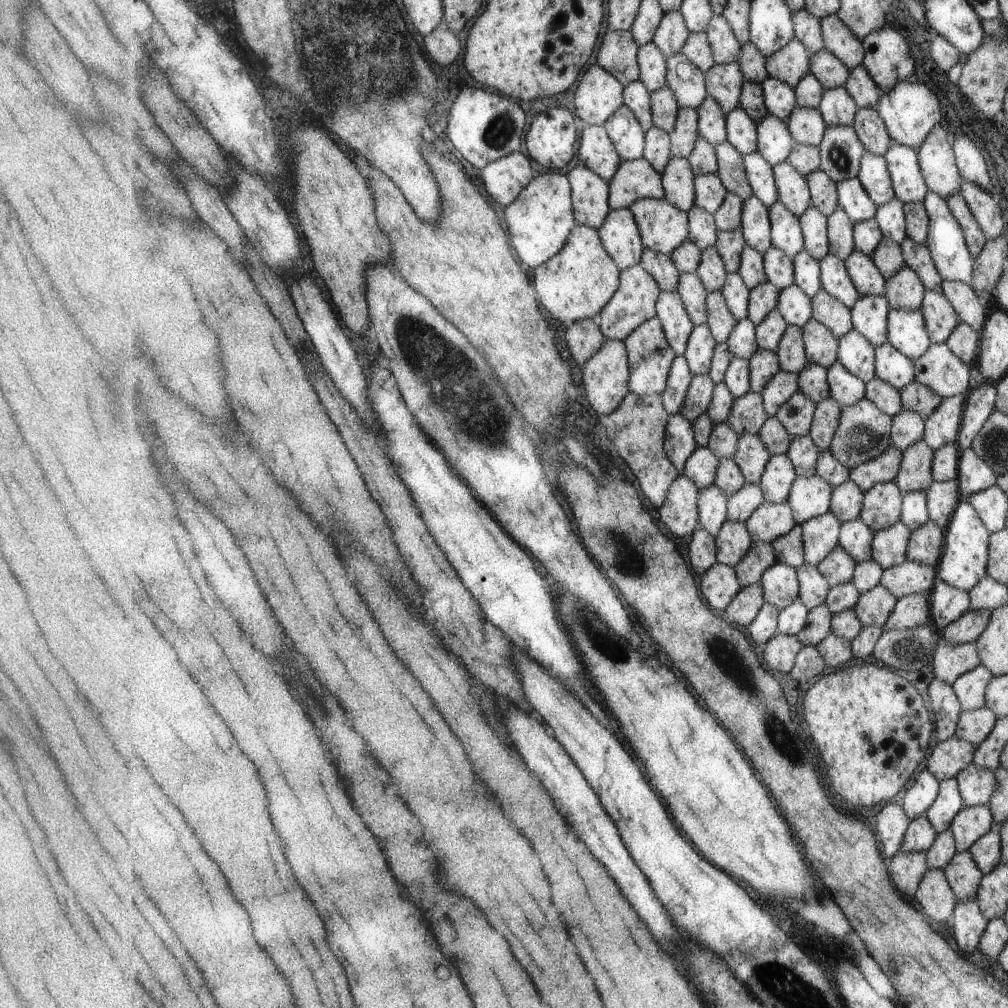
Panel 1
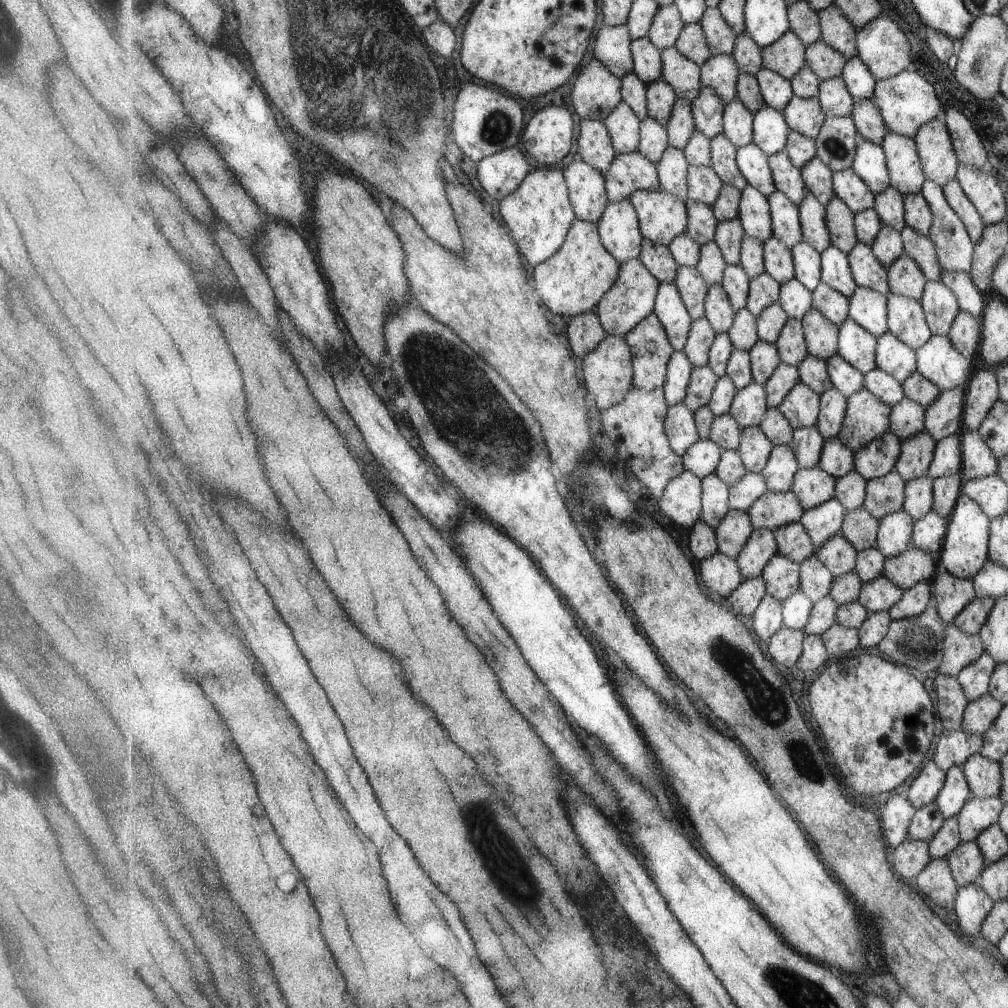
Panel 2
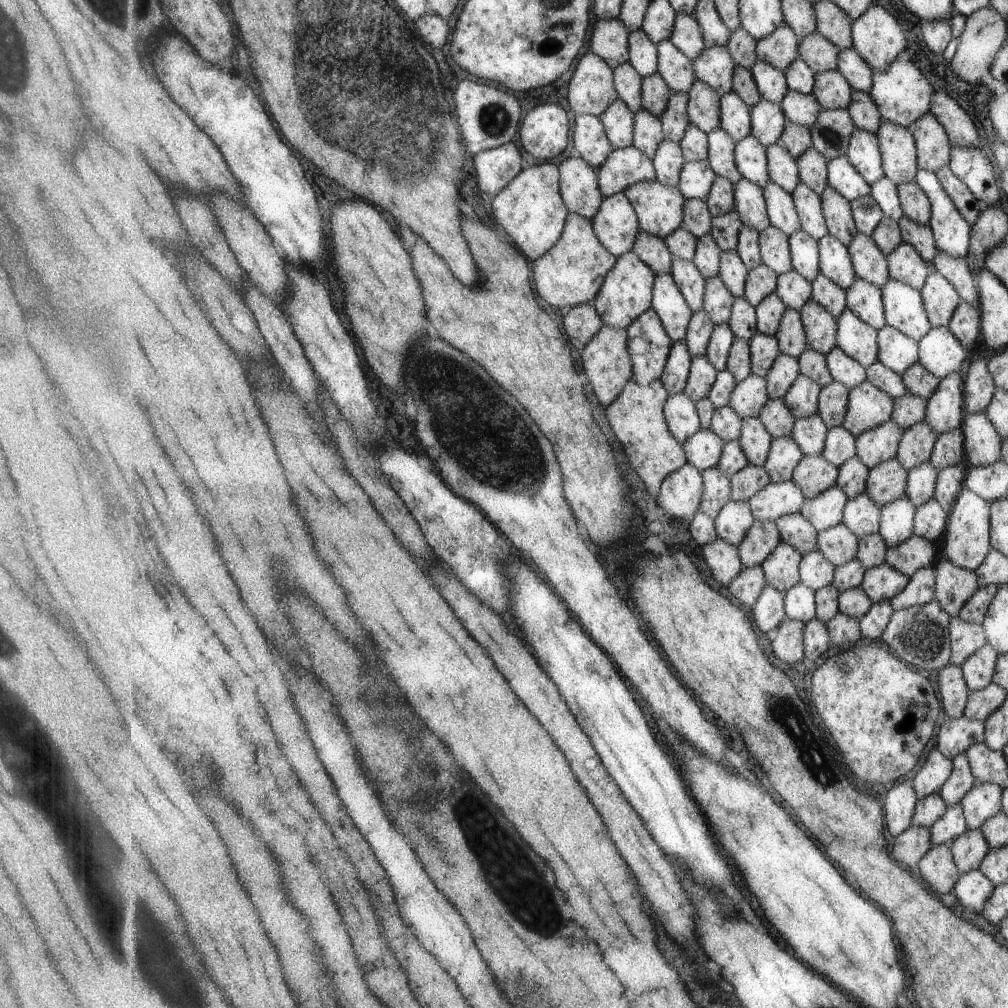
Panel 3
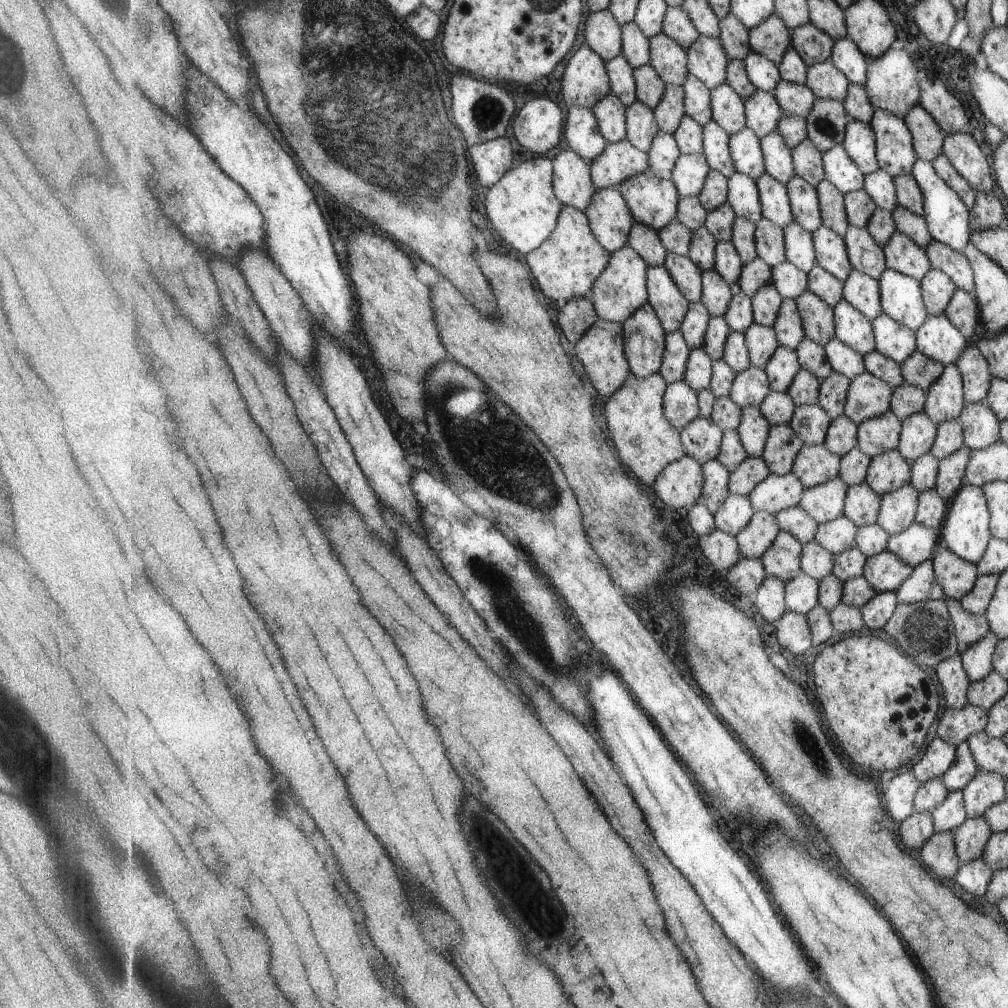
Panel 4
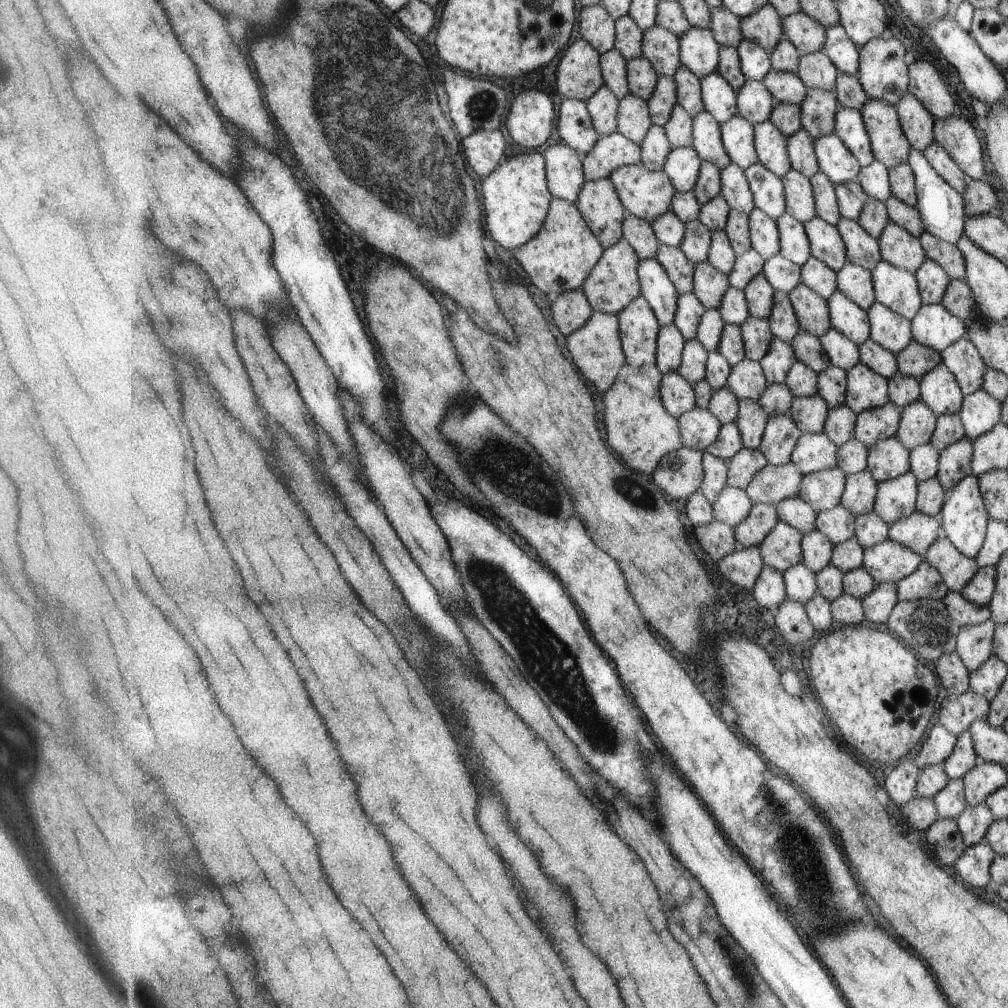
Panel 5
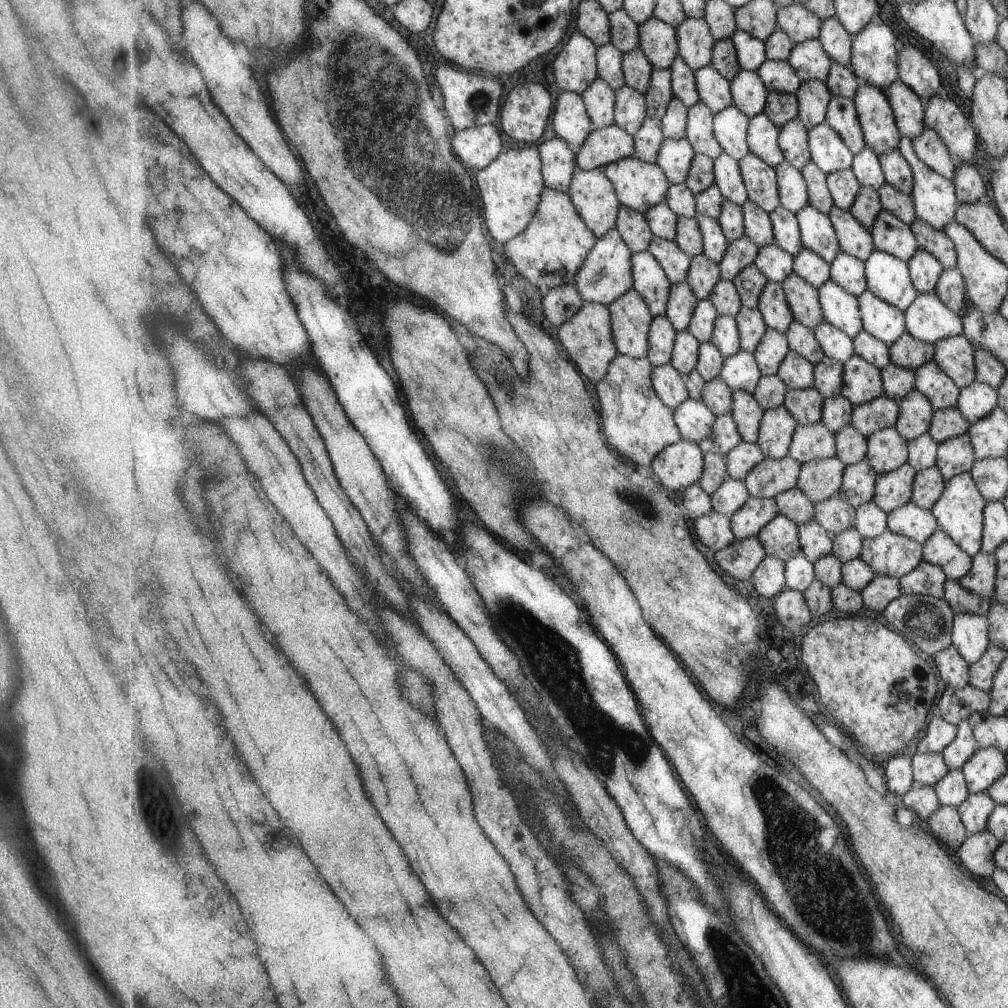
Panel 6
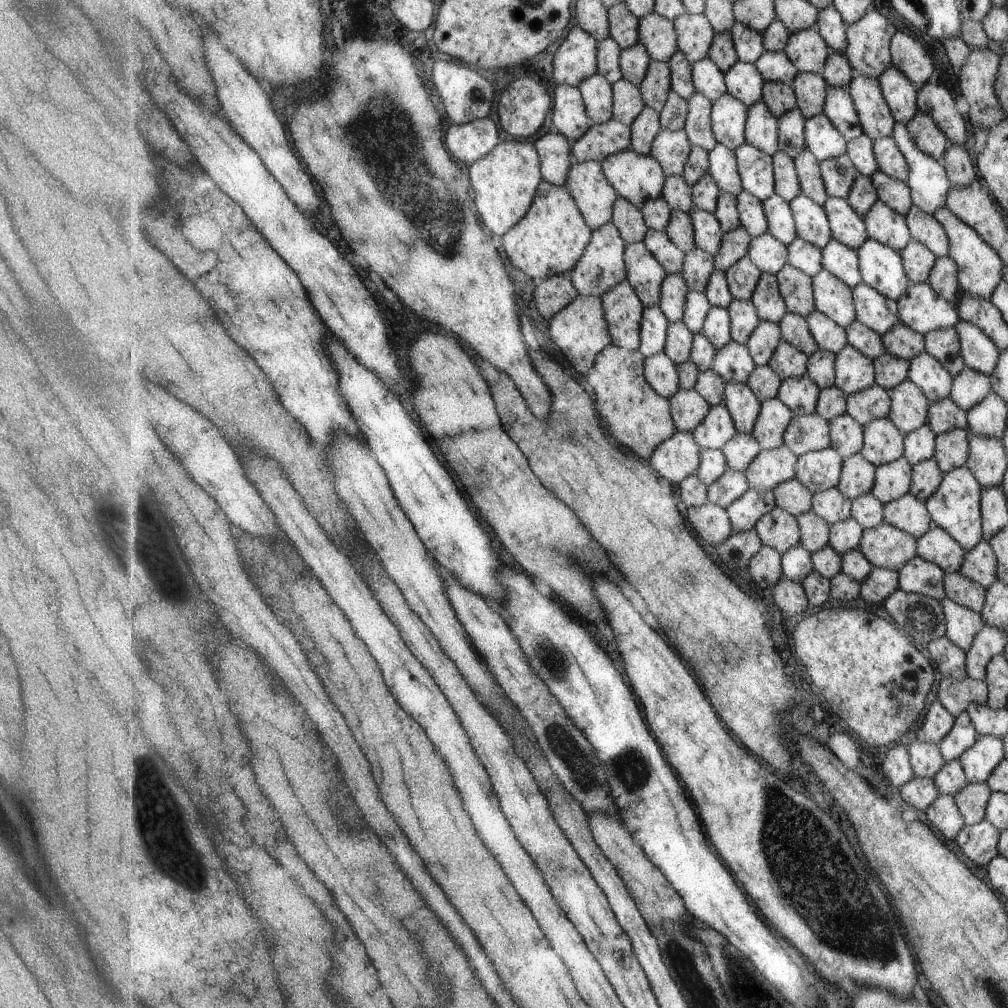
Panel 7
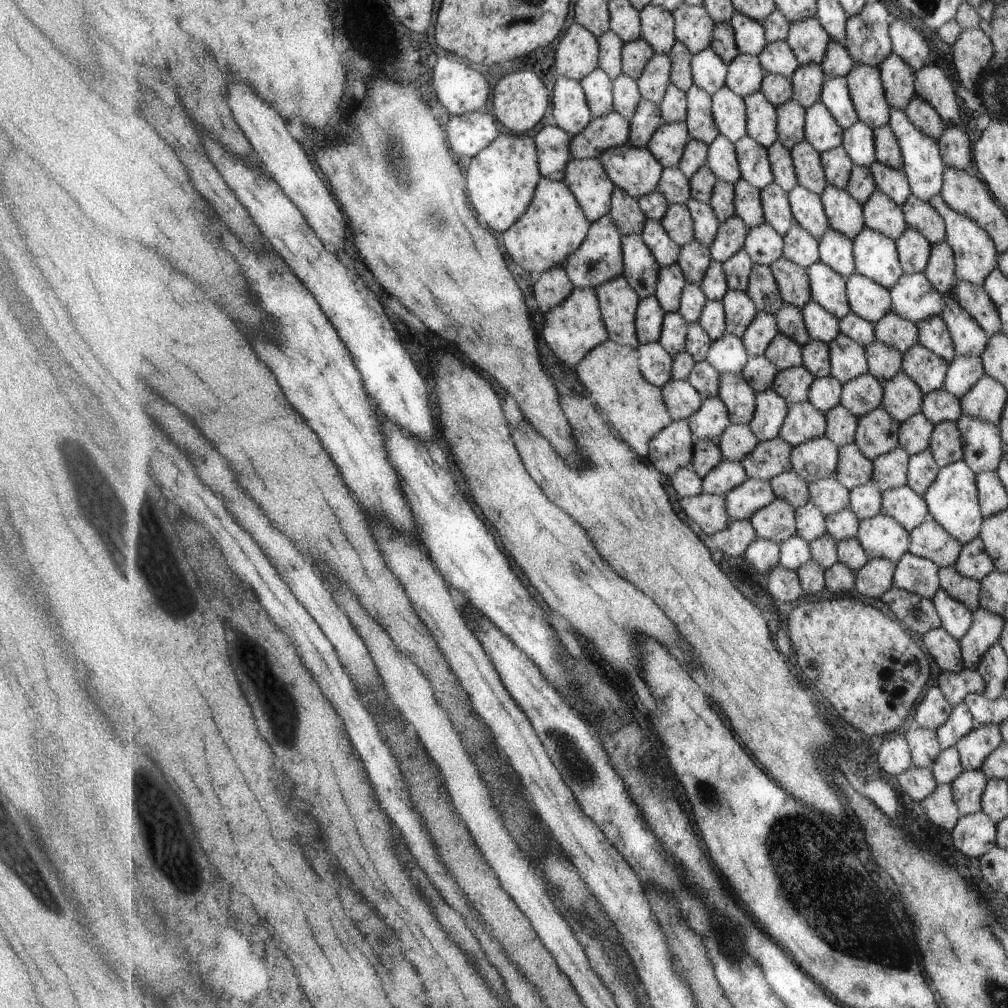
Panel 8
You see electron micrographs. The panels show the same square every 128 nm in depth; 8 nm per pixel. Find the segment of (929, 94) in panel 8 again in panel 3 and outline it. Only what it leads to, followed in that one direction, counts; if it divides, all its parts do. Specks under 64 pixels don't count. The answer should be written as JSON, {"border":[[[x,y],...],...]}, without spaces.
{"border":[[[954,146],[950,167],[980,201],[991,208],[1001,209],[1001,188],[997,186],[995,168],[983,151]]]}

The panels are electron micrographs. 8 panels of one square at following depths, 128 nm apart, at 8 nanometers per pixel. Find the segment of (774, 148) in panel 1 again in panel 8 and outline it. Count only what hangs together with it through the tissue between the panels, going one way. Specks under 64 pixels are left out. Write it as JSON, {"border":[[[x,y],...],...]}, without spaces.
{"border":[[[741,53],[729,64],[726,86],[745,98],[761,91],[767,74],[758,56]]]}

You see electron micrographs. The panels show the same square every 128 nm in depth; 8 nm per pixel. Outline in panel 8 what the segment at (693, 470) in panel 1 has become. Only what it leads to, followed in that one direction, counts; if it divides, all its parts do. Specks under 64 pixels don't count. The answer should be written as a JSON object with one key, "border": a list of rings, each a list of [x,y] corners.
{"border":[[[673,378],[662,389],[662,394],[673,420],[689,420],[703,405],[704,397],[688,381]]]}

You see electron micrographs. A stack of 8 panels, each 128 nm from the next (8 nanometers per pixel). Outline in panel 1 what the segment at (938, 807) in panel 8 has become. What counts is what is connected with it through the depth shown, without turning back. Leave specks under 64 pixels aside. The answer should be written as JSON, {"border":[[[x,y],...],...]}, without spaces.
{"border":[[[930,870],[915,893],[917,908],[931,920],[951,920],[957,898],[944,870]]]}

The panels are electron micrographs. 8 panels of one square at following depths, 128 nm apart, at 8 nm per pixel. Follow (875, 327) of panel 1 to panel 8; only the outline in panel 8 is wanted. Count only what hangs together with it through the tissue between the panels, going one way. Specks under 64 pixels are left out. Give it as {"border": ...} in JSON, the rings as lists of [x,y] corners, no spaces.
{"border":[[[831,226],[819,240],[820,262],[847,278],[856,270],[854,240]]]}

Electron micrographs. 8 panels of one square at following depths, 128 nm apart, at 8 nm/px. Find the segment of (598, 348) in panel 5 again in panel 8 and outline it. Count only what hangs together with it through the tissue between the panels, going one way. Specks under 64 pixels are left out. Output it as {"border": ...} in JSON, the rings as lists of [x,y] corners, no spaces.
{"border":[[[576,288],[561,306],[546,314],[544,318],[547,328],[543,330],[543,334],[545,334],[549,348],[552,352],[555,352],[555,356],[561,362],[565,362],[573,368],[594,348],[606,343],[611,338],[610,332],[603,322],[598,293],[593,288]]]}

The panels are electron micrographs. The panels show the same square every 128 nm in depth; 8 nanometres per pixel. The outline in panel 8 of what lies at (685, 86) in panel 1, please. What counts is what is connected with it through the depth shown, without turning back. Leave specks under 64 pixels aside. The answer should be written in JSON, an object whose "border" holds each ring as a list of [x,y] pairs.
{"border":[[[651,4],[640,12],[640,17],[642,37],[650,42],[655,53],[670,55],[679,42],[676,38],[674,14]]]}

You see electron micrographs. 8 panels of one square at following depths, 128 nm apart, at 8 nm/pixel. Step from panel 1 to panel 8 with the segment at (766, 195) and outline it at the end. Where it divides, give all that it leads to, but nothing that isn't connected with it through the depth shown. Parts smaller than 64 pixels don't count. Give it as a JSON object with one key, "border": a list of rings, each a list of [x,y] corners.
{"border":[[[725,86],[713,96],[712,114],[720,135],[737,144],[748,134],[746,101]]]}

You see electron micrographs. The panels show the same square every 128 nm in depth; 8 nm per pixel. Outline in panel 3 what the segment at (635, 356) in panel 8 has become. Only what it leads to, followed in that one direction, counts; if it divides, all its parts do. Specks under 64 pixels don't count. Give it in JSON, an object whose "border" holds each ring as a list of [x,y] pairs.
{"border":[[[632,378],[626,384],[623,394],[605,412],[630,464],[642,479],[647,492],[655,499],[661,494],[663,482],[688,463],[684,444],[675,438],[666,421],[665,408],[669,395],[662,380],[643,385],[636,378]]]}

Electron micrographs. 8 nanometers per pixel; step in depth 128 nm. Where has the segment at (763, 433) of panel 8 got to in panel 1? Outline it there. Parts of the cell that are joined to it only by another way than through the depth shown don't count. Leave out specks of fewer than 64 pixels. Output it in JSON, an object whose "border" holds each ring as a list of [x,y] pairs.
{"border":[[[772,456],[760,482],[766,501],[773,504],[787,502],[797,479],[798,473],[790,456]]]}

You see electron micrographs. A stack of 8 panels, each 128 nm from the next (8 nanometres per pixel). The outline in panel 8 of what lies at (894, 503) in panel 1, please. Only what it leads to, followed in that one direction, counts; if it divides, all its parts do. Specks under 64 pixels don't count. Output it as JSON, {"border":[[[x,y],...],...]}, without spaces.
{"border":[[[880,407],[858,418],[854,442],[865,456],[875,461],[879,456],[898,448],[900,427],[901,423]]]}

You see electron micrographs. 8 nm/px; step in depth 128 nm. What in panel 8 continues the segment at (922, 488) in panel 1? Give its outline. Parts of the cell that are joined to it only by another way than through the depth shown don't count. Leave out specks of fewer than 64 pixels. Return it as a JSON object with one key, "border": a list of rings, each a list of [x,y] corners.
{"border":[[[900,371],[892,380],[883,381],[882,384],[882,408],[899,423],[905,423],[911,416],[922,412],[924,393],[904,371]]]}

